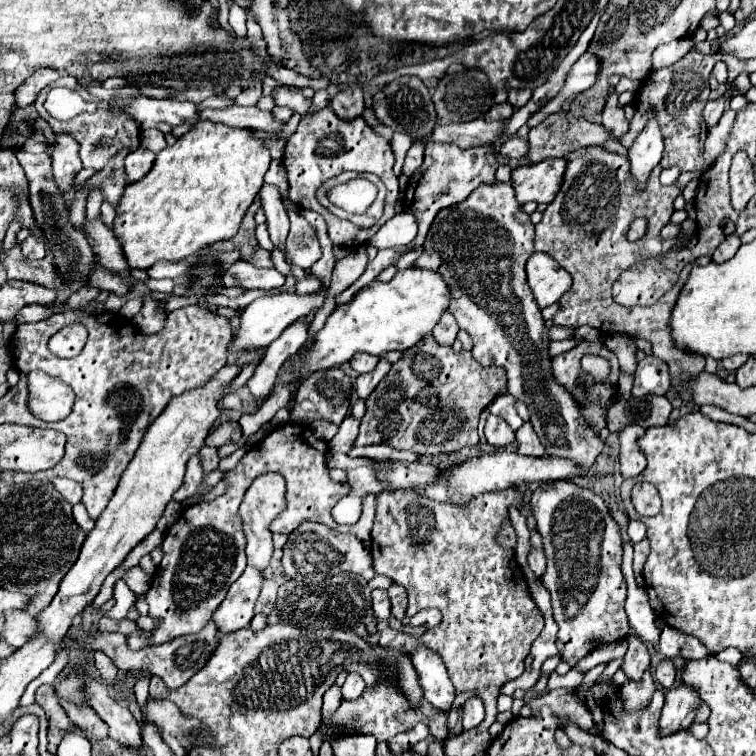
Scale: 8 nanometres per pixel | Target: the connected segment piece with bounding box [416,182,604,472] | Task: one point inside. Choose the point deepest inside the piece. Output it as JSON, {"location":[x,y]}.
{"location":[480,247]}

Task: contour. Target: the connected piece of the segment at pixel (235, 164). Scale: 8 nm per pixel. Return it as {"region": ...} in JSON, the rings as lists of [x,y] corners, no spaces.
{"region":[[[198,122],[194,130],[180,136],[174,146],[166,146],[156,156],[152,170],[142,180],[126,186],[124,196],[116,206],[114,236],[122,246],[128,266],[148,270],[158,260],[180,262],[220,240],[230,240],[238,232],[246,210],[260,192],[270,160],[270,152],[264,148],[262,140],[252,138],[250,130]]]}

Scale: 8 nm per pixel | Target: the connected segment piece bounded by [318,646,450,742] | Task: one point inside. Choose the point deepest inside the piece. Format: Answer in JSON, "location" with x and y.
{"location":[383,711]}

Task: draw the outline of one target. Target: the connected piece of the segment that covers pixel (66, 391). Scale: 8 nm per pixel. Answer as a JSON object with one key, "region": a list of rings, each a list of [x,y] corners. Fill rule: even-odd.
{"region":[[[44,372],[27,374],[28,410],[32,416],[44,422],[56,422],[70,414],[74,404],[74,392],[68,384],[52,378]]]}

